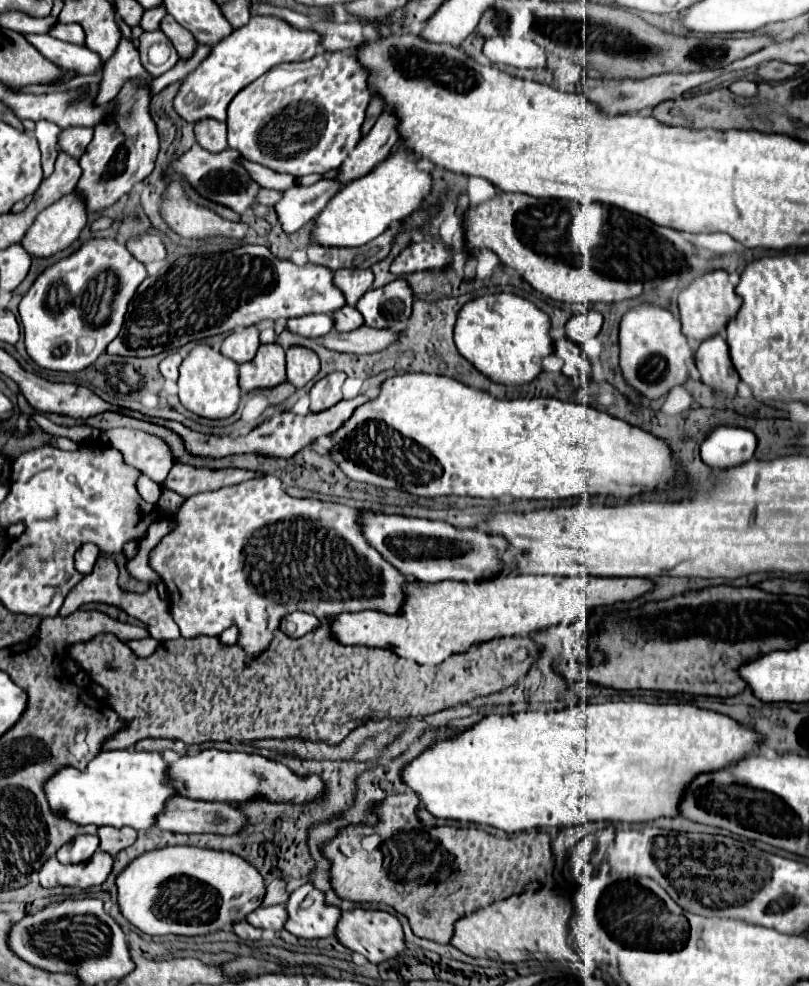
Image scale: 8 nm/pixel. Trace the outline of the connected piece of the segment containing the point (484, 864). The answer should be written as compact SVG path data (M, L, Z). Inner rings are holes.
M410 791L406 795L410 797L402 797L402 801L388 795L376 803L378 823L374 827L366 823L342 827L334 839L322 845L322 855L330 861L330 885L338 897L356 903L386 903L410 919L418 937L450 943L454 923L462 915L512 893L538 891L548 881L552 835L546 831L514 833L510 841L500 841L500 837L474 827L422 827L414 813L418 799ZM370 835L378 837L372 851L362 843Z

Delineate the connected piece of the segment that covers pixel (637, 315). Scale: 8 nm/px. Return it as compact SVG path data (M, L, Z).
M638 303L620 321L620 367L628 385L650 399L658 399L688 377L688 359L694 357L678 319L664 307Z

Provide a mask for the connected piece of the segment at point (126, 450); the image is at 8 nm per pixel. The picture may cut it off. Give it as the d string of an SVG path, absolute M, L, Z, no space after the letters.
M126 427L108 429L104 433L104 439L108 441L108 445L120 449L128 465L140 469L144 475L164 485L164 479L174 463L164 439L140 429Z

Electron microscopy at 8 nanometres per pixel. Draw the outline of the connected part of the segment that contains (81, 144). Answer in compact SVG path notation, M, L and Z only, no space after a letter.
M68 127L60 133L58 137L58 151L74 157L74 159L80 159L80 155L84 153L84 147L92 141L92 129L88 127Z

